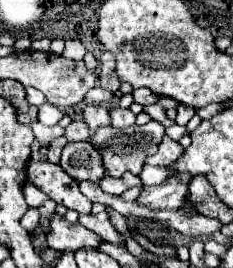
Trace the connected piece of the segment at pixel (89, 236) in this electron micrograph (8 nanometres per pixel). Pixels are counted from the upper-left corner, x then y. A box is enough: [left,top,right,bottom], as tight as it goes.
[47,217,101,251]

